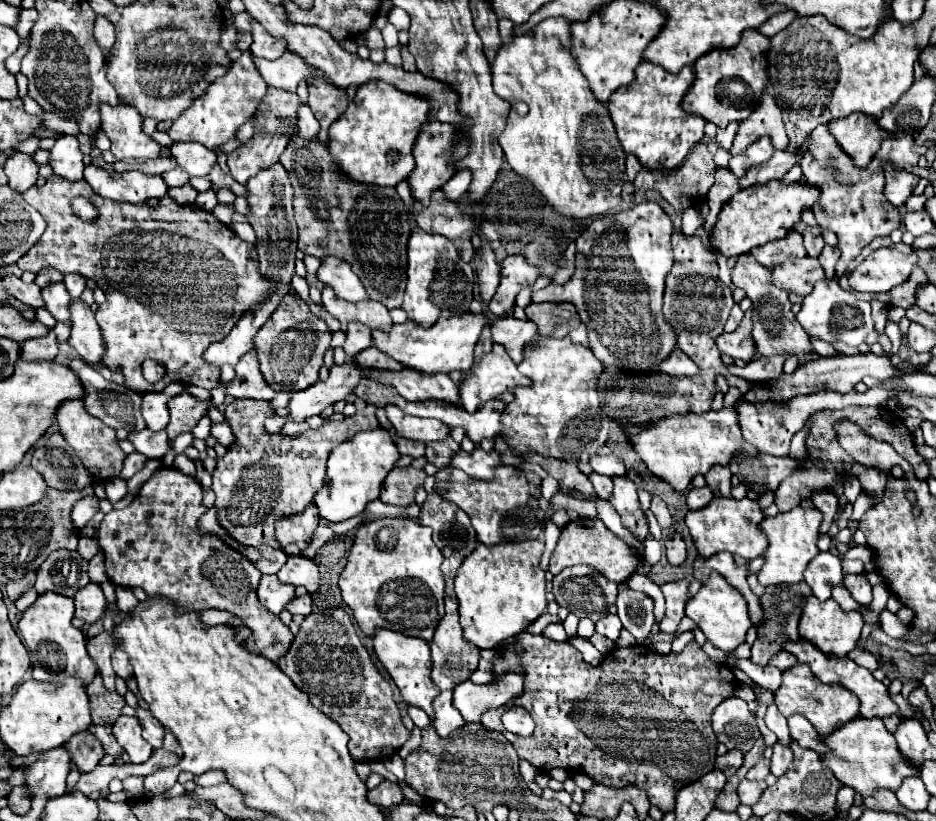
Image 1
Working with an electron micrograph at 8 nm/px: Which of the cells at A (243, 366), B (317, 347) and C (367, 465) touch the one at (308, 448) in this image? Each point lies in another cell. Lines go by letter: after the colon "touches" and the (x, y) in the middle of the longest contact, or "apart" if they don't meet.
A: touches (262, 399)
B: apart
C: touches (329, 454)

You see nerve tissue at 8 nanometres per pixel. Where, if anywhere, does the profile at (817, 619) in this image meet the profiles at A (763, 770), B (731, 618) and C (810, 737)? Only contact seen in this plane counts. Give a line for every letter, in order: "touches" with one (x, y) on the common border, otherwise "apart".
A: apart
B: apart
C: apart

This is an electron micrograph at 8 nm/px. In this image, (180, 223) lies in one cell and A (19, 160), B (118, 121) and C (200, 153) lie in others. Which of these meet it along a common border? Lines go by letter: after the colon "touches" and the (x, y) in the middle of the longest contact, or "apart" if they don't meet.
A: touches (28, 187)
B: apart
C: apart

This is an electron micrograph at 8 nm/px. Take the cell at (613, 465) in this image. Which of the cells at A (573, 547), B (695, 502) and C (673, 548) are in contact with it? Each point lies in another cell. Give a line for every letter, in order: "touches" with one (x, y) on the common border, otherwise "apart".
A: apart
B: apart
C: apart

